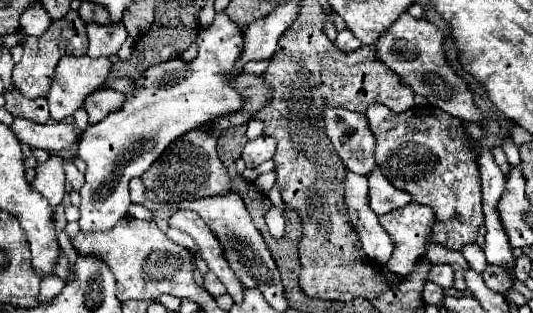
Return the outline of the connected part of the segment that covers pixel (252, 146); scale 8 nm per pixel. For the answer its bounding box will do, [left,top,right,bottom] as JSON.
[241,135,277,169]

